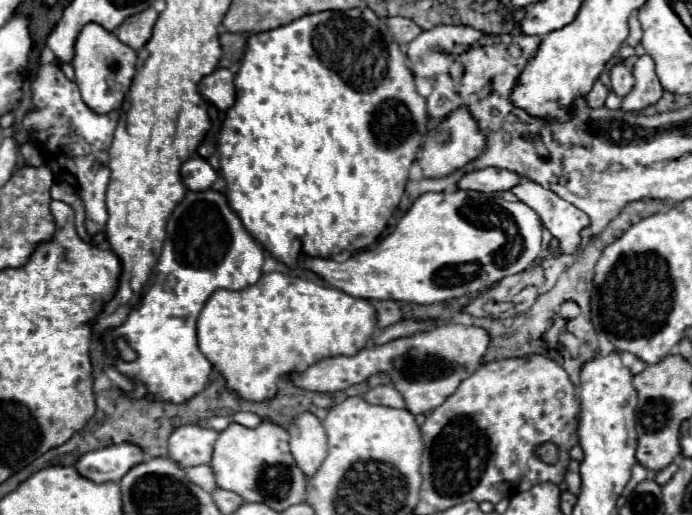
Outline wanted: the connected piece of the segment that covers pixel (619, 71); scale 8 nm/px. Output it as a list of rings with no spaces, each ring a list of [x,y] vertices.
[[[620,62],[620,64],[614,64],[612,70],[610,70],[610,80],[612,80],[612,90],[618,94],[618,96],[626,96],[634,84],[634,76],[632,72]]]

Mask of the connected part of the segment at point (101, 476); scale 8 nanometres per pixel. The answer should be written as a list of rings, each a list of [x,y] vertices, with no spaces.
[[[124,442],[82,454],[74,462],[74,468],[80,476],[92,482],[118,482],[132,466],[136,466],[142,460],[144,452],[138,446]]]

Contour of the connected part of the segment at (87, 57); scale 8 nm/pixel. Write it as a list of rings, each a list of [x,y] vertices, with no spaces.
[[[86,24],[76,40],[76,54],[72,60],[76,72],[76,84],[80,88],[84,104],[96,114],[108,114],[118,110],[124,102],[124,92],[130,90],[132,78],[136,74],[136,50],[122,44],[116,34],[106,32],[98,24]]]

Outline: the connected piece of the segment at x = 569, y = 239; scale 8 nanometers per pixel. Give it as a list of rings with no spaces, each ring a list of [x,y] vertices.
[[[522,178],[512,192],[540,216],[542,224],[558,240],[562,254],[578,252],[582,240],[580,232],[590,226],[590,218],[582,210],[528,178]]]

